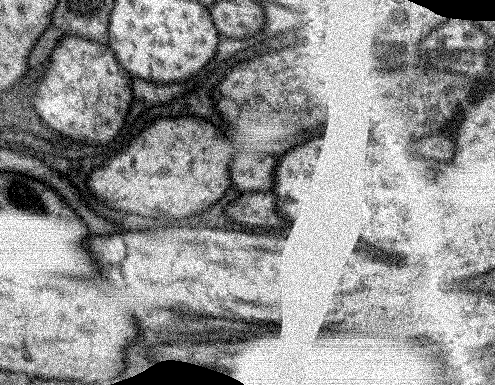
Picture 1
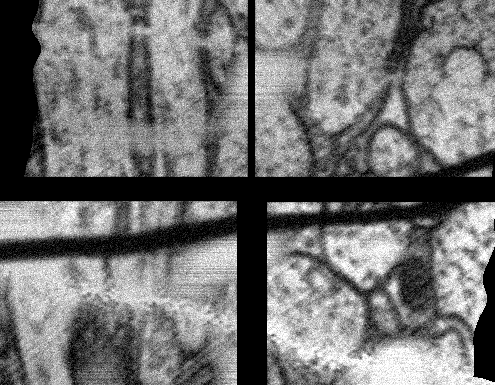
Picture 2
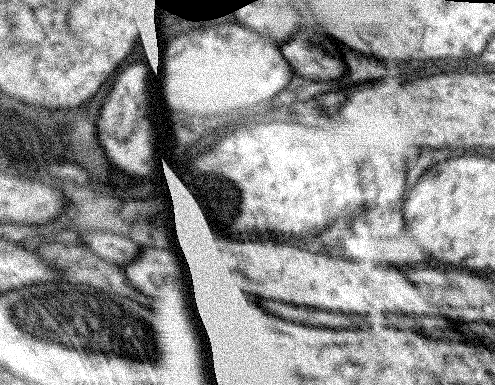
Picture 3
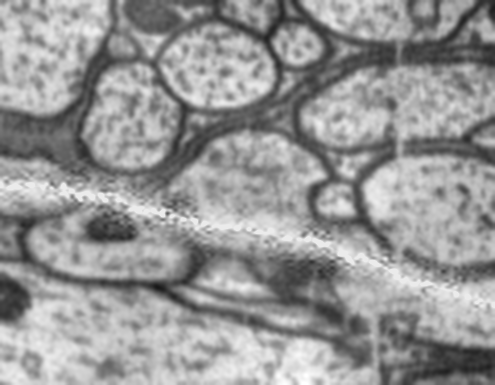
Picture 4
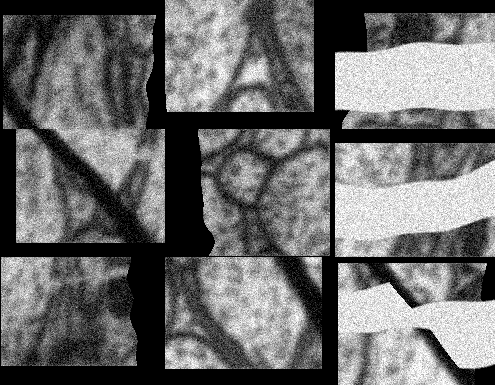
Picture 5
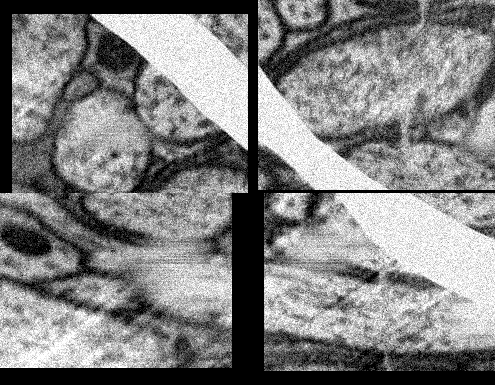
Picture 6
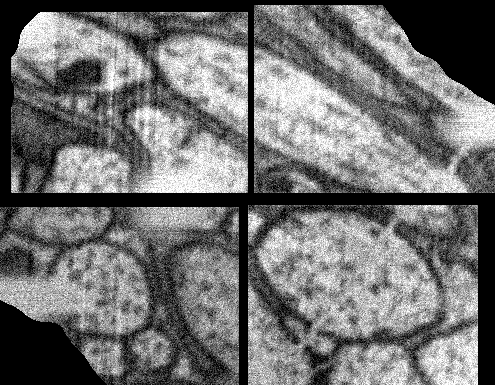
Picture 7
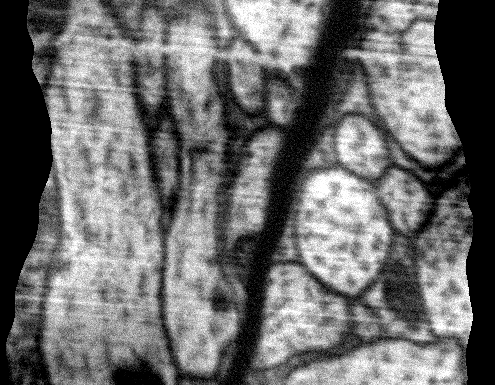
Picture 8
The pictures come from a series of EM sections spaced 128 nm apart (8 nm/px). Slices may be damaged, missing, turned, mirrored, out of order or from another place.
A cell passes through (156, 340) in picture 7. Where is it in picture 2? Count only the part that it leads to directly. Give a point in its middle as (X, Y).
(392, 155)

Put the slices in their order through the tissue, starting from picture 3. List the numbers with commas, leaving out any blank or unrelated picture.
3, 2, 8, 4, 5, 6, 1, 7

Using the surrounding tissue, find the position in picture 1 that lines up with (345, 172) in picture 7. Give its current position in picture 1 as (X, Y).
(269, 252)

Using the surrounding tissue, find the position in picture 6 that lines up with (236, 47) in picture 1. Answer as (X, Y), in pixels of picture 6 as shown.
(294, 35)

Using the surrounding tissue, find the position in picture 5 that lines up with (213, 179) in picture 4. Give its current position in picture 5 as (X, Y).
(246, 302)

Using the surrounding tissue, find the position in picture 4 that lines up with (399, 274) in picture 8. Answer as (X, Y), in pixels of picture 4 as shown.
(184, 18)

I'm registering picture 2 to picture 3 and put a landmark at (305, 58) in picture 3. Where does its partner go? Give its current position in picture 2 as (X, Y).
(386, 151)

